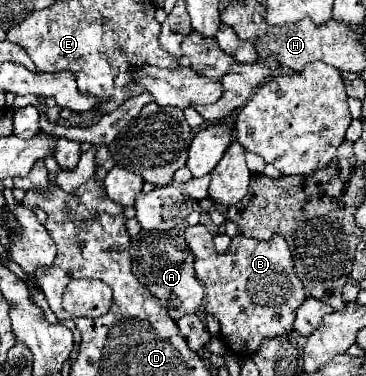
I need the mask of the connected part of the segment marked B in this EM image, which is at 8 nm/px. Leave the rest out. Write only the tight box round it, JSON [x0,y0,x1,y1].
[185,224,305,358]

